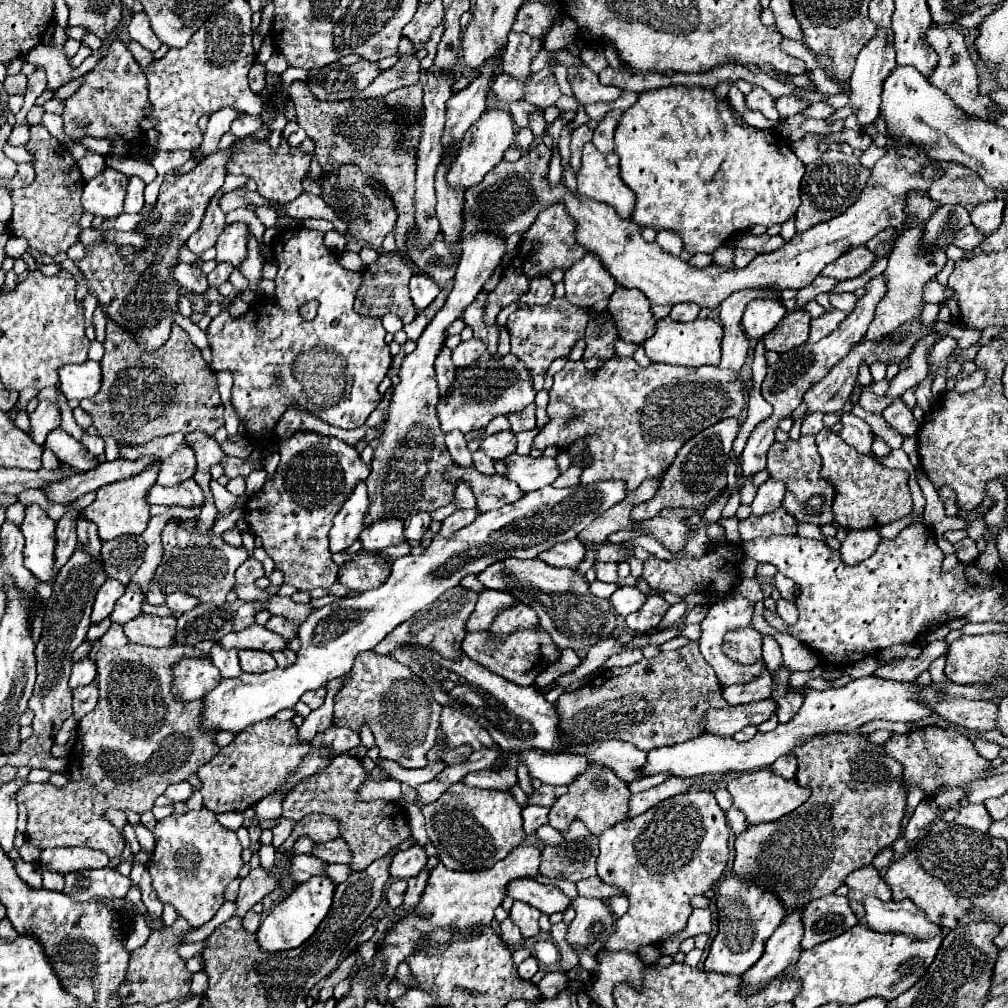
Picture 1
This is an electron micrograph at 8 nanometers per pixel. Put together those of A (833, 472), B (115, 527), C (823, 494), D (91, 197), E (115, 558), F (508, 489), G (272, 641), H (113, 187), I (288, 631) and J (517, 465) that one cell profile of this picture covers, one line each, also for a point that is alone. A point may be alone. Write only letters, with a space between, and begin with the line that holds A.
A
B
C
D H
E
F
G
I
J

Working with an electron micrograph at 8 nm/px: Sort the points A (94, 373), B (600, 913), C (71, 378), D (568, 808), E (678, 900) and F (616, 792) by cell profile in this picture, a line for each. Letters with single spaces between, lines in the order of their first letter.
A C
B
D F
E

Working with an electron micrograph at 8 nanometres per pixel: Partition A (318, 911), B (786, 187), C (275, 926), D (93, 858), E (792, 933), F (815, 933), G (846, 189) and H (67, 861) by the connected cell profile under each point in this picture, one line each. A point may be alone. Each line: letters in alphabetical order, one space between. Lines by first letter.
A C
B
D H
E
F
G

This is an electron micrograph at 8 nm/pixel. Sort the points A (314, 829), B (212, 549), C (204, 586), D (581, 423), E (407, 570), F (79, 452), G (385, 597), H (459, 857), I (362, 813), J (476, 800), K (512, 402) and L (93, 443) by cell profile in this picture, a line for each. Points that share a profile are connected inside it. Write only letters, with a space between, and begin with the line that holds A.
A
B C
D
E G
F
H J
I
K
L

